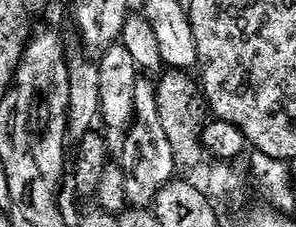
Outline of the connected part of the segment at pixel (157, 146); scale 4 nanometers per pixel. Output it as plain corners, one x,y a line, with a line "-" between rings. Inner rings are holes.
145,76
137,78
133,89
133,108
133,121
119,148
121,151
119,163
123,173
126,174
125,192
128,203
132,207
147,208
152,205
161,187
174,177
177,165
173,158
173,148
169,143
169,138
162,129
157,111
155,84
152,79

